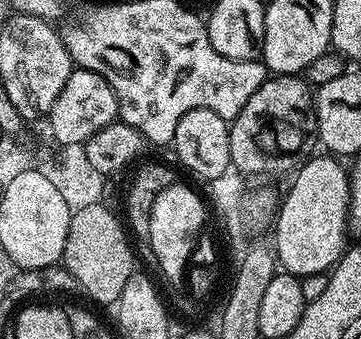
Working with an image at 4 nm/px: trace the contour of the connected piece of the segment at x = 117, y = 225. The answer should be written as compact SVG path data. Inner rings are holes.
M100 203L91 207L82 208L81 211L72 213L69 223L69 235L65 235L65 251L61 262L64 269L73 275L76 286L91 301L99 305L114 306L118 302L121 291L125 291L125 283L129 283L131 274L136 272L135 253L131 250L132 238L125 228L124 222L111 209L106 209L106 204Z

